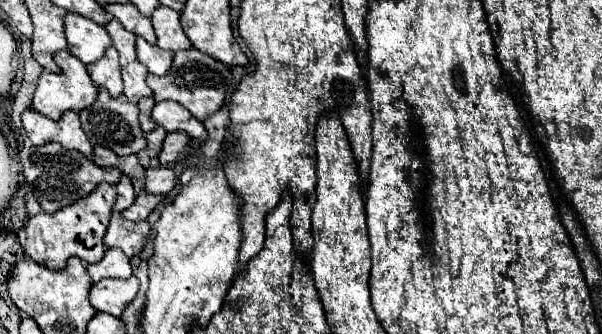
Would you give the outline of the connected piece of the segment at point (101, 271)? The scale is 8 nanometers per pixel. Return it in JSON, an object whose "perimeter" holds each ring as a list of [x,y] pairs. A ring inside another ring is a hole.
{"perimeter":[[[107,248],[103,260],[97,262],[97,264],[89,264],[87,272],[93,278],[93,282],[99,282],[103,278],[125,280],[125,278],[131,276],[131,258],[121,254],[119,248]]]}

